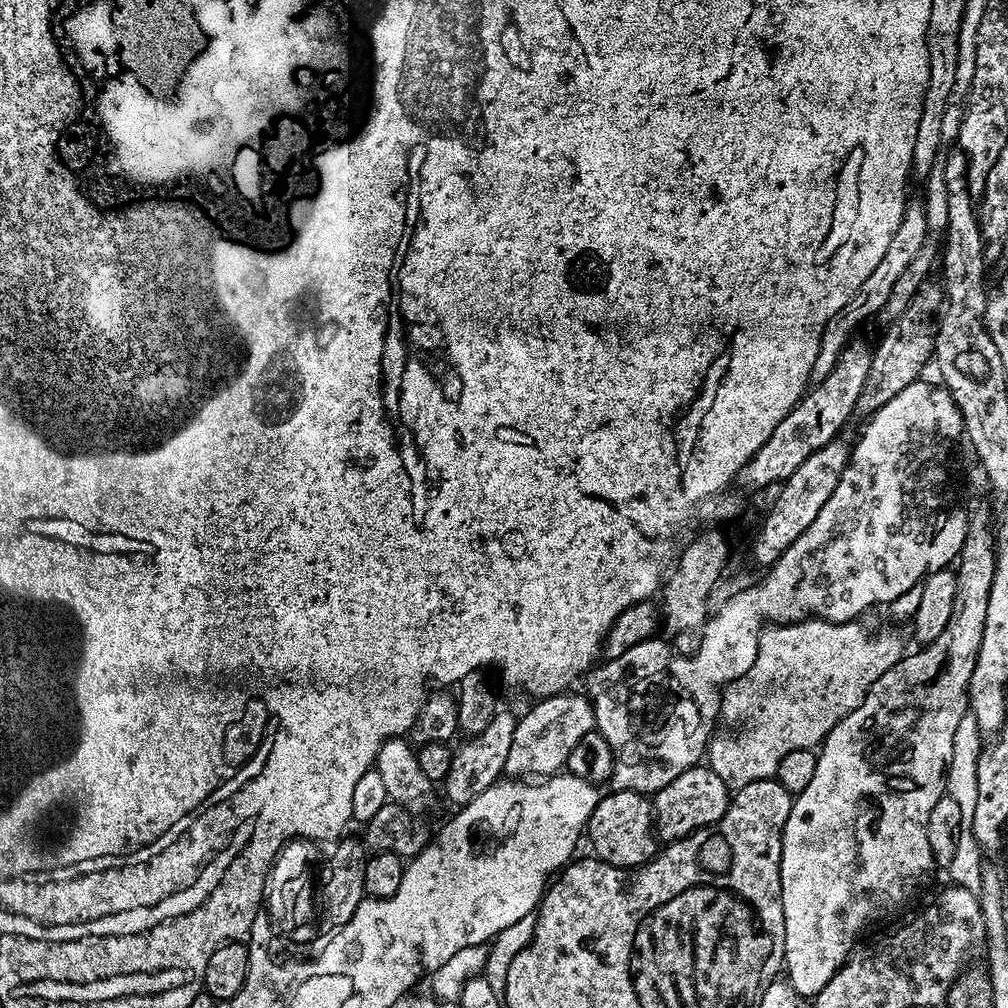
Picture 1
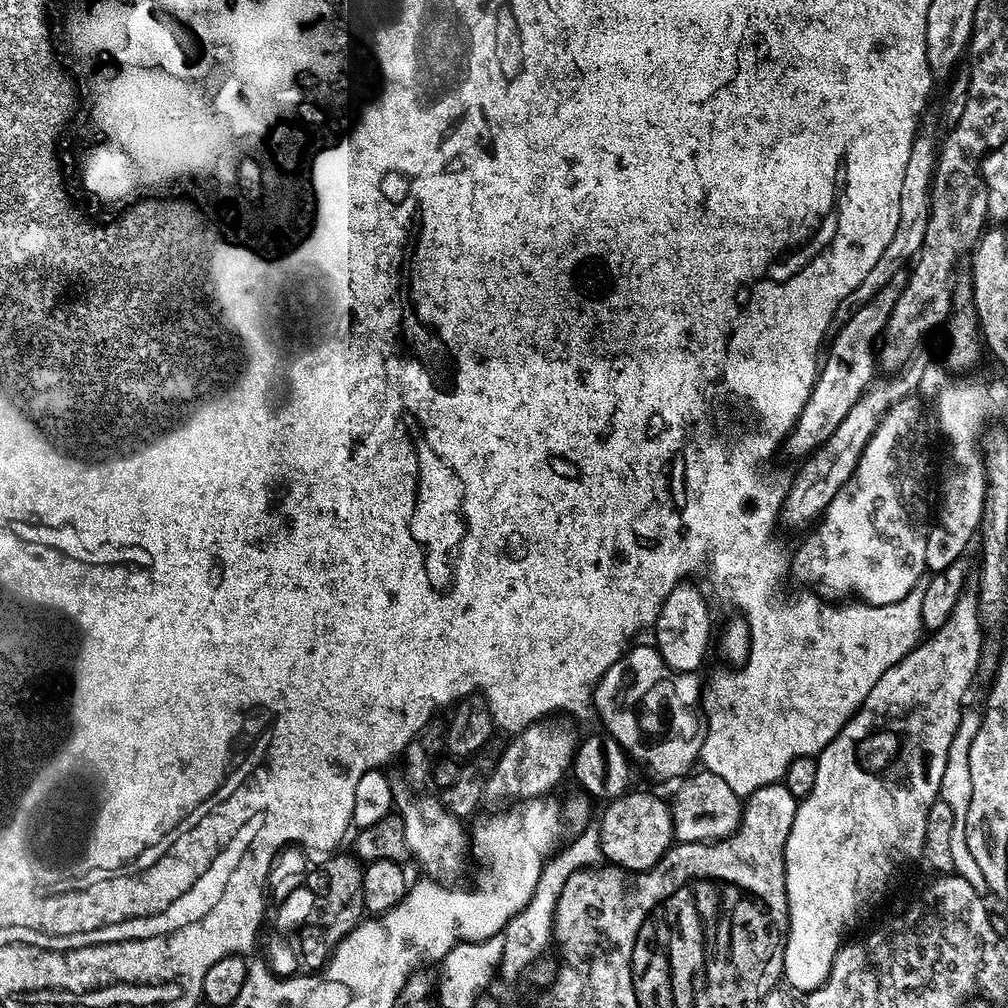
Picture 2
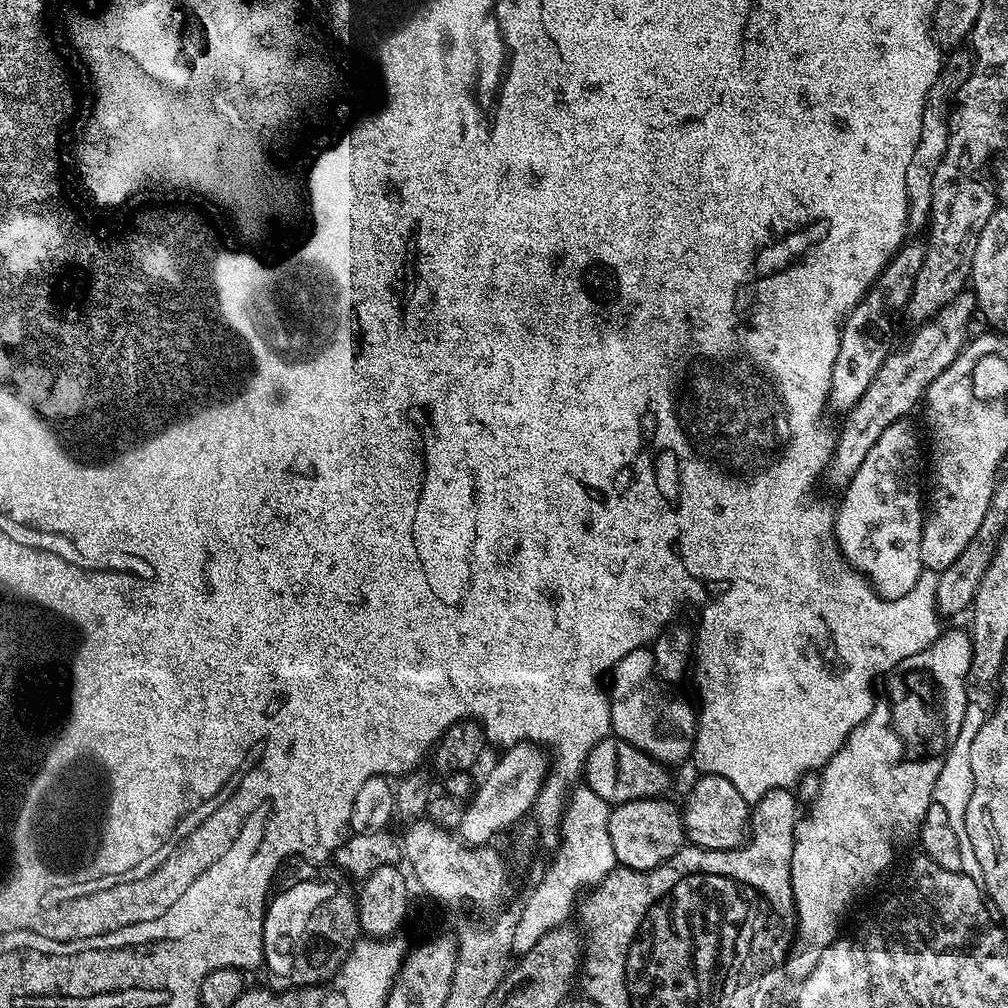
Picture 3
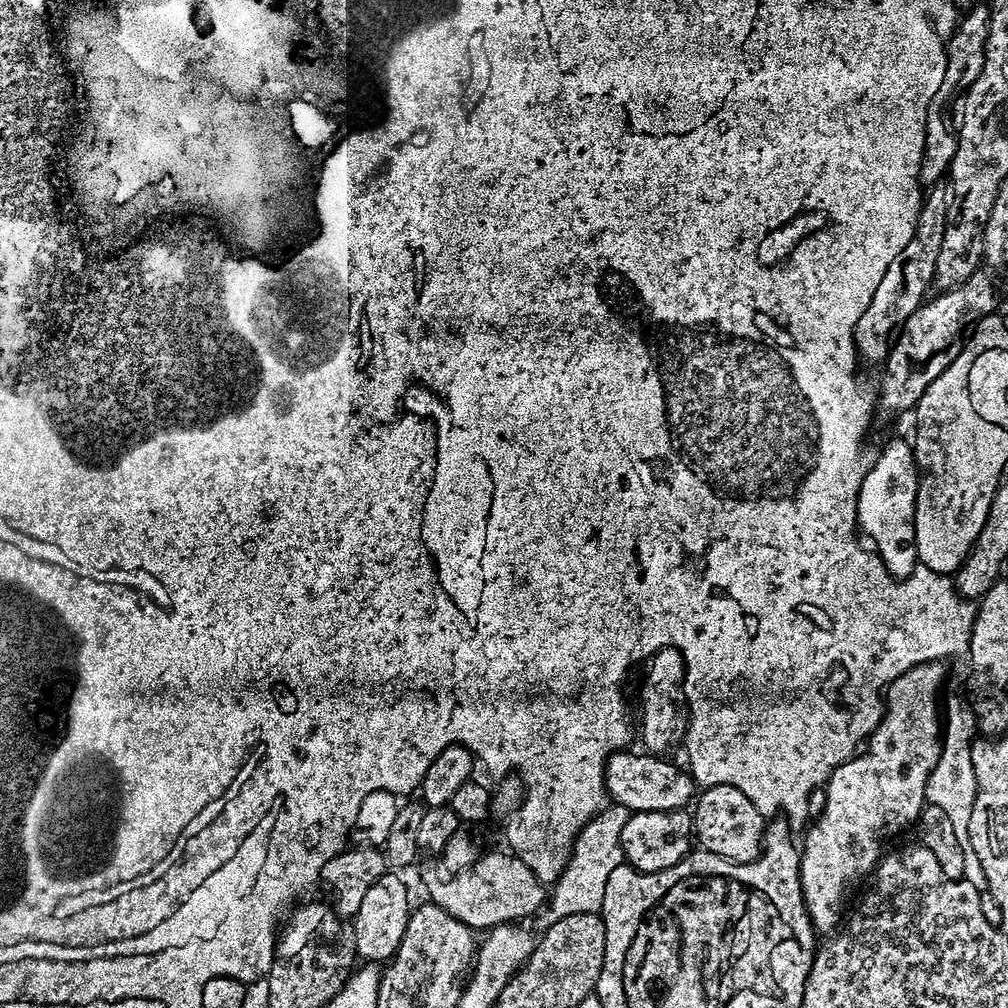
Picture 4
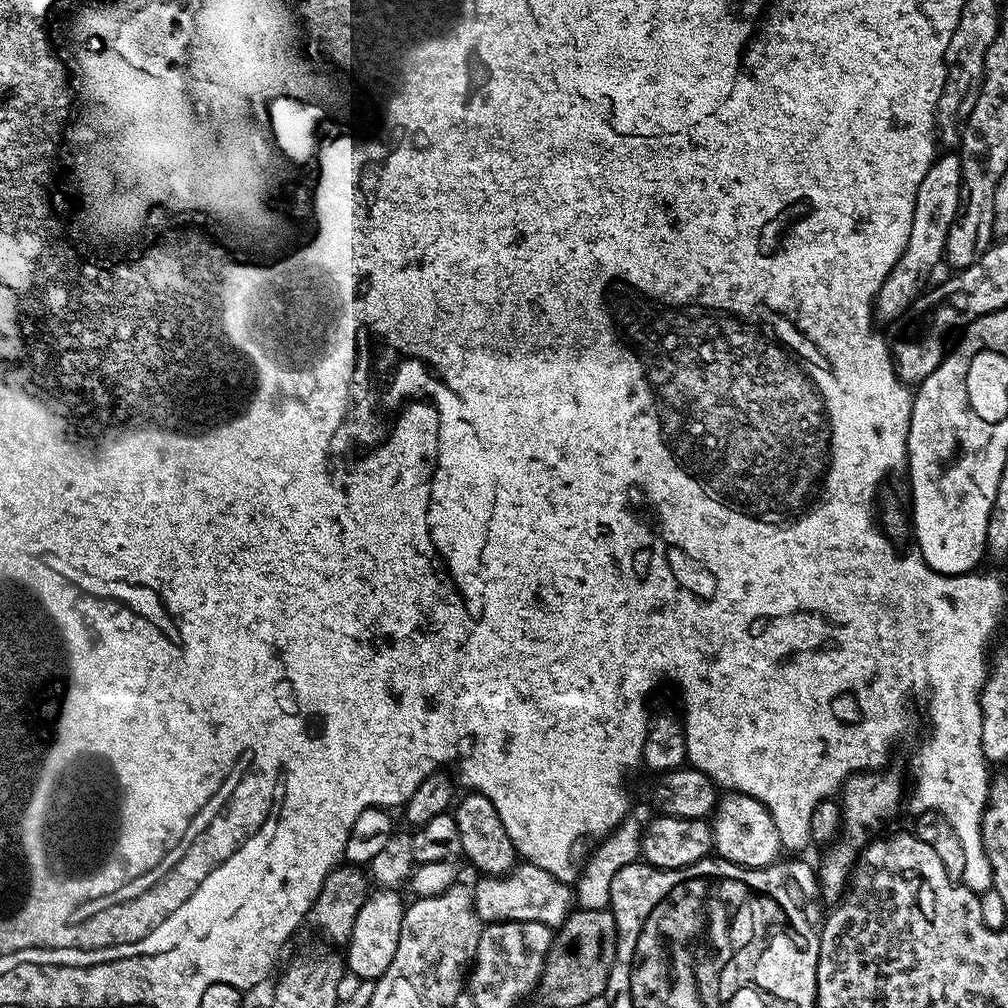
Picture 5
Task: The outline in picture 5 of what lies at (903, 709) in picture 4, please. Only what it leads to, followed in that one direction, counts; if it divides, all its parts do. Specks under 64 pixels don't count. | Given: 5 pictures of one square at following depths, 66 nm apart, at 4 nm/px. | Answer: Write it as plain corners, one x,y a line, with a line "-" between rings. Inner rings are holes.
865,770
856,773
855,776
850,777
844,783
842,795
838,800
842,809
842,833
844,832
844,837
825,854
824,861
818,864
820,894
825,901
828,899
832,900
831,902
836,902
844,895
850,884
850,877
854,871
856,857
864,845
869,843
870,835
868,836
868,831
870,831
871,828
878,827
879,824
886,823
900,808
900,780
894,773
888,771
889,770

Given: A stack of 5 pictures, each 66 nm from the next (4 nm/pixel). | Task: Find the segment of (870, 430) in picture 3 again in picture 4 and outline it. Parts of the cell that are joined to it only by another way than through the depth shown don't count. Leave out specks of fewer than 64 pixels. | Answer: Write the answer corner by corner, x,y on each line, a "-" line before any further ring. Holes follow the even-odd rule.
988,270
970,274
966,282
951,290
937,293
936,298
927,299
901,324
891,348
888,349
887,358
882,361
884,377
880,380
880,396
878,392
879,411
881,408
884,412
911,413
915,409
927,386
930,386
960,353
966,331
982,317
991,315
997,309
996,290
991,275
993,276
993,273

